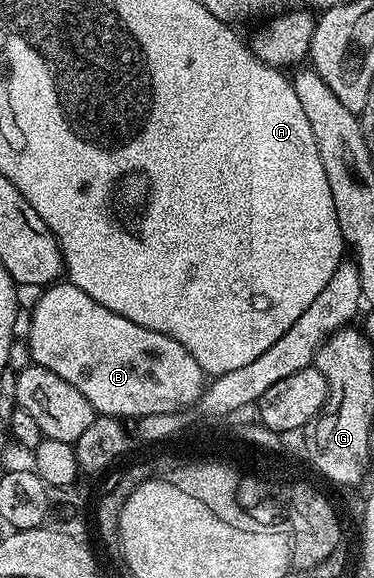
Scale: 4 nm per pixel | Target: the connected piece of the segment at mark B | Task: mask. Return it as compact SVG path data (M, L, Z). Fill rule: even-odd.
M51 284L45 287L44 292L38 298L38 303L34 306L34 311L30 314L30 358L29 361L35 366L46 366L48 372L56 372L60 380L68 380L77 390L88 400L88 404L94 406L95 411L102 416L123 416L122 414L134 414L141 416L144 414L155 414L156 412L176 412L177 410L191 407L202 397L202 391L207 385L207 375L199 371L196 360L190 358L190 354L172 340L172 336L163 334L151 334L148 328L134 326L132 320L118 318L116 312L104 310L100 304L92 300L92 296L80 294L76 287L69 284Z

